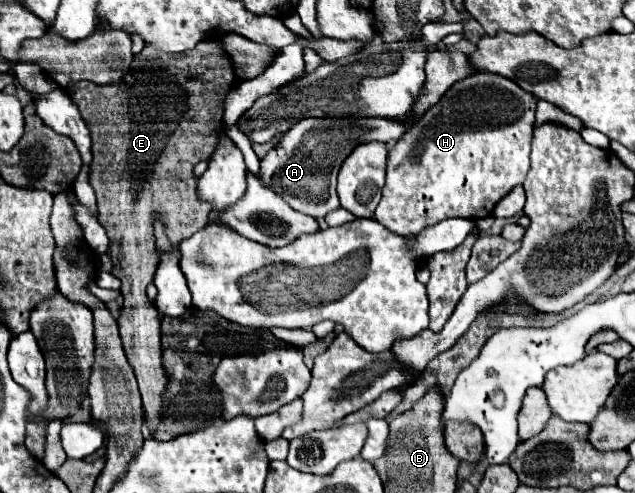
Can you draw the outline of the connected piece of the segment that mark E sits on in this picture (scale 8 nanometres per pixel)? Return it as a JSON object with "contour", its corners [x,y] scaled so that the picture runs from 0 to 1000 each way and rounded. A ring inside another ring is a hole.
{"contour":[[[331,81],[312,85],[312,93],[306,93],[306,101],[318,101],[318,97],[328,97],[328,105],[306,105],[299,118],[299,101],[287,110],[255,110],[249,97],[239,97],[236,89],[230,89],[224,105],[211,114],[205,142],[192,158],[192,166],[154,174],[148,166],[132,162],[104,178],[104,187],[126,219],[145,268],[142,373],[154,406],[154,442],[161,442],[161,458],[173,467],[173,491],[180,491],[180,499],[173,499],[173,519],[180,531],[176,556],[189,564],[192,572],[189,592],[195,604],[189,625],[186,665],[189,665],[189,686],[192,686],[198,726],[217,771],[227,848],[233,856],[236,880],[246,876],[246,864],[255,852],[255,799],[265,779],[265,759],[255,738],[249,629],[233,613],[233,600],[230,600],[230,580],[239,572],[246,540],[249,540],[239,446],[243,446],[243,434],[255,442],[261,458],[261,475],[274,507],[287,483],[312,471],[315,462],[328,454],[334,414],[318,410],[312,398],[312,361],[306,357],[306,337],[315,325],[328,325],[343,288],[343,264],[346,264],[346,247],[353,231],[353,203],[365,178],[365,126],[359,110],[350,101],[343,85],[331,85]]]}

